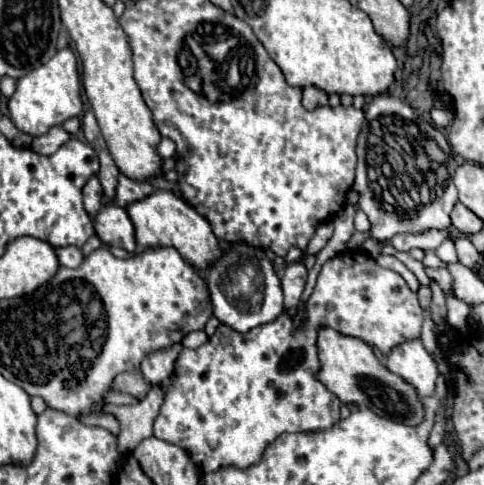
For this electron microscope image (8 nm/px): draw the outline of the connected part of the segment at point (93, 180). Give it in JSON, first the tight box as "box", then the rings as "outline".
{"box":[82,177,102,217],"outline":[[[90,177],[86,181],[82,193],[84,193],[84,207],[94,217],[102,207],[102,185],[100,185],[98,177]]]}

